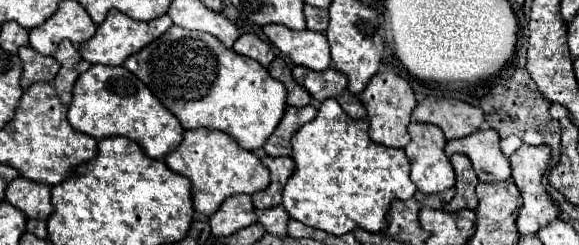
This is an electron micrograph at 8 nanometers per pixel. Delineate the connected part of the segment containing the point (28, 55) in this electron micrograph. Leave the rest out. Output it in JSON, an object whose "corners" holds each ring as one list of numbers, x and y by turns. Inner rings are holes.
{"corners":[[20,47,18,55,24,63,22,89,28,89,32,83,38,83,38,81,50,83,60,69,60,63,54,61,54,57,44,57,44,55,36,53,32,47]]}

